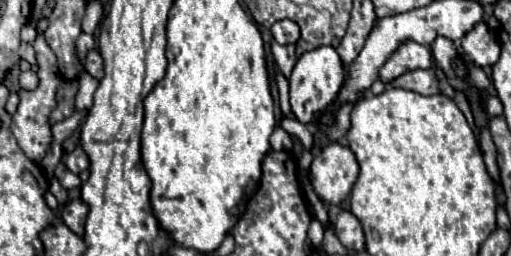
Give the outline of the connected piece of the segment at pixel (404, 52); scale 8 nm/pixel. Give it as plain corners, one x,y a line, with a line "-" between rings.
405,42
381,68
381,80
387,84
389,80
405,74
407,70
431,68
431,66
433,66
433,58
431,58
429,46

